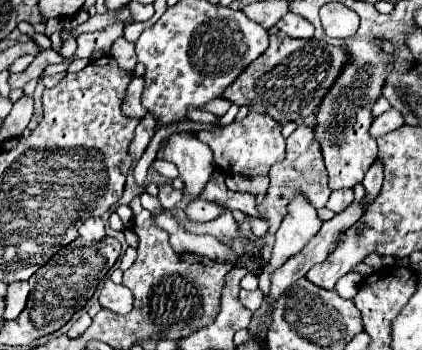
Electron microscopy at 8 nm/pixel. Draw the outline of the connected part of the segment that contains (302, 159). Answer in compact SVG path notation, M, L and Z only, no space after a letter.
M305 124L297 126L297 130L287 138L287 156L285 156L285 160L271 166L269 178L271 178L271 184L269 184L267 196L265 196L263 204L259 204L259 212L271 224L269 234L277 232L283 216L287 214L287 204L297 192L303 192L315 208L325 206L325 202L329 200L331 190L327 186L327 170L325 170L325 164L323 164L319 142L315 140L315 128L313 126L305 126Z

